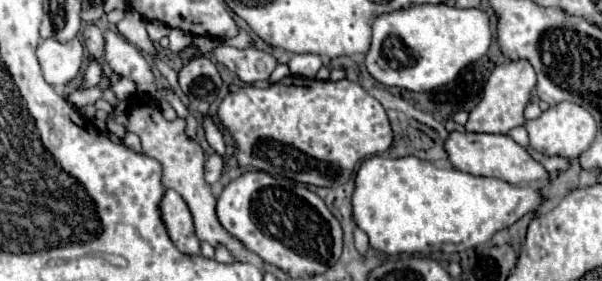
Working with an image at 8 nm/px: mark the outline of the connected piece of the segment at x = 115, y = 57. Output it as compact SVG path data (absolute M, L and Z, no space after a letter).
M105 31L105 61L121 77L129 77L137 83L137 93L155 95L155 79L149 69L149 63L141 51L125 41L117 31Z

